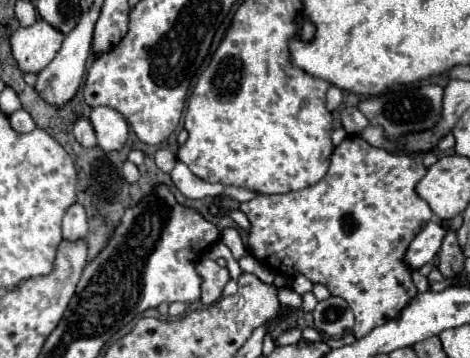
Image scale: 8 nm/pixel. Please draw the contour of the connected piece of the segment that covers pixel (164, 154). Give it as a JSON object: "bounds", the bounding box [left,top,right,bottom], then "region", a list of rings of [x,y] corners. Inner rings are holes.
{"bounds":[155,148,177,172],"region":[[[159,148],[159,150],[155,152],[155,164],[157,164],[159,170],[163,170],[163,172],[171,172],[173,166],[175,166],[175,162],[177,162],[177,158],[175,158],[175,154],[173,154],[171,150],[167,150],[167,148]]]}

